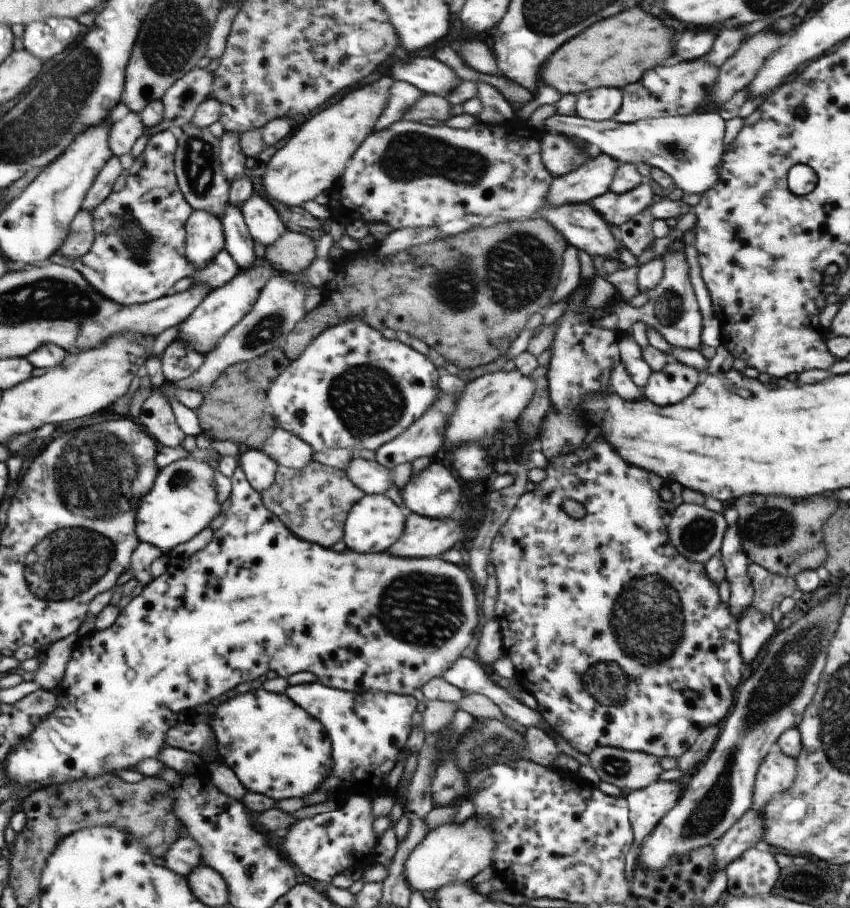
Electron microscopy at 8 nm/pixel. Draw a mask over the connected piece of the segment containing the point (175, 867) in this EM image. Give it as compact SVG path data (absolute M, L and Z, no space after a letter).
M189 835L184 838L183 836L177 837L169 845L162 859L163 866L167 868L167 870L184 878L195 866L203 863L200 848Z

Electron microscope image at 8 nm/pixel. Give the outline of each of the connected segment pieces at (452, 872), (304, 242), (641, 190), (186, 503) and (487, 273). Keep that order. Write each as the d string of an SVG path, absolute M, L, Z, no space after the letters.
M475 814L466 818L461 823L442 824L429 830L425 838L416 845L416 847L408 855L404 864L404 875L408 885L412 888L412 892L431 892L449 883L469 882L475 874L481 872L483 868L487 868L492 864L491 853L496 847L494 843L494 832L492 826L483 819L478 821Z
M286 230L273 244L265 247L264 258L275 273L295 275L312 264L318 250L317 244L308 236Z
M646 180L635 188L621 194L611 191L593 198L588 205L611 226L621 226L634 214L641 212L652 204L654 194Z
M184 457L158 469L151 488L135 510L135 536L140 543L156 546L167 554L174 546L193 538L219 514L220 504L213 481L213 468L205 461Z
M535 218L468 229L399 251L390 257L377 255L375 258L373 249L361 252L347 266L335 267L335 277L324 288L323 301L293 327L282 349L289 361L295 360L327 327L357 317L379 331L391 328L418 338L441 356L451 369L471 369L487 364L506 354L528 318L550 303L566 246L564 236L550 222Z

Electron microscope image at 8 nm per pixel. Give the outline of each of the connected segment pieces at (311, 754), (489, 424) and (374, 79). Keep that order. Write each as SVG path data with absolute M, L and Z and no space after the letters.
M251 688L246 693L233 694L223 703L209 708L208 726L217 740L220 762L228 766L249 792L265 794L267 798L303 798L323 784L332 765L331 745L321 723L291 702L283 693L272 693L262 688Z
M516 368L487 373L465 384L458 396L455 411L446 420L443 448L451 452L459 443L480 439L485 435L493 436L506 422L513 422L519 418L521 411L531 400L534 390L532 376L522 376Z
M373 75L357 87L344 92L338 100L331 102L327 108L319 110L317 114L313 114L293 130L265 165L262 184L267 196L285 206L299 207L306 200L314 200L320 192L335 187L355 149L366 136L373 132L375 121L389 98L389 87L392 81L389 75Z

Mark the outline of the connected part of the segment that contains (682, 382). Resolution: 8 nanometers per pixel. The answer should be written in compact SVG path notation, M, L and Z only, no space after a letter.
M668 360L658 371L651 371L641 389L643 398L657 406L667 406L683 400L699 384L702 373L692 366Z

